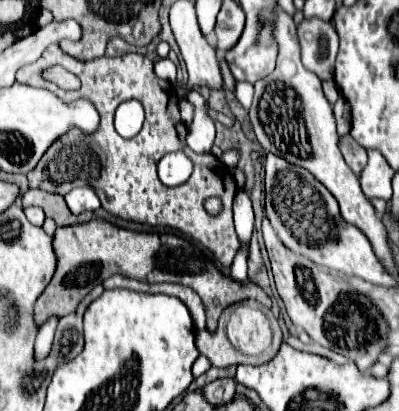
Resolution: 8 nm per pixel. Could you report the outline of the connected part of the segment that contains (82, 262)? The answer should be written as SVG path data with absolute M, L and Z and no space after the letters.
M92 218L86 224L62 226L56 228L52 236L52 246L56 252L56 272L50 284L44 288L40 298L34 304L34 322L42 326L50 316L66 316L76 310L80 300L106 278L120 274L126 278L142 280L148 284L172 282L192 288L204 302L206 308L206 330L214 332L218 318L226 306L232 306L246 298L258 298L260 304L270 308L270 298L266 292L252 282L234 282L228 276L222 276L216 268L216 262L208 258L206 250L198 250L196 244L184 240L176 234L144 234L122 230L102 218Z

